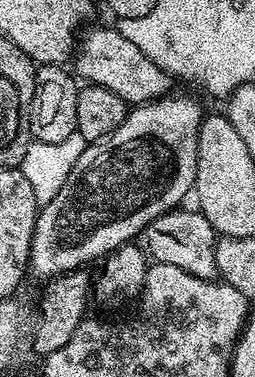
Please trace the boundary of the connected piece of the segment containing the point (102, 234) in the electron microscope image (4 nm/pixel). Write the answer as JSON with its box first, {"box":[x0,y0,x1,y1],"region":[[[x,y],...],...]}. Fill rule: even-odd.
{"box":[28,96,202,280],"region":[[[165,96],[129,109],[124,123],[110,137],[85,145],[58,196],[37,213],[28,257],[28,268],[33,275],[53,280],[87,267],[87,262],[95,258],[103,259],[119,246],[131,243],[136,233],[144,232],[155,218],[177,209],[183,203],[180,201],[193,193],[202,121],[200,102],[196,98],[172,97]]]}

